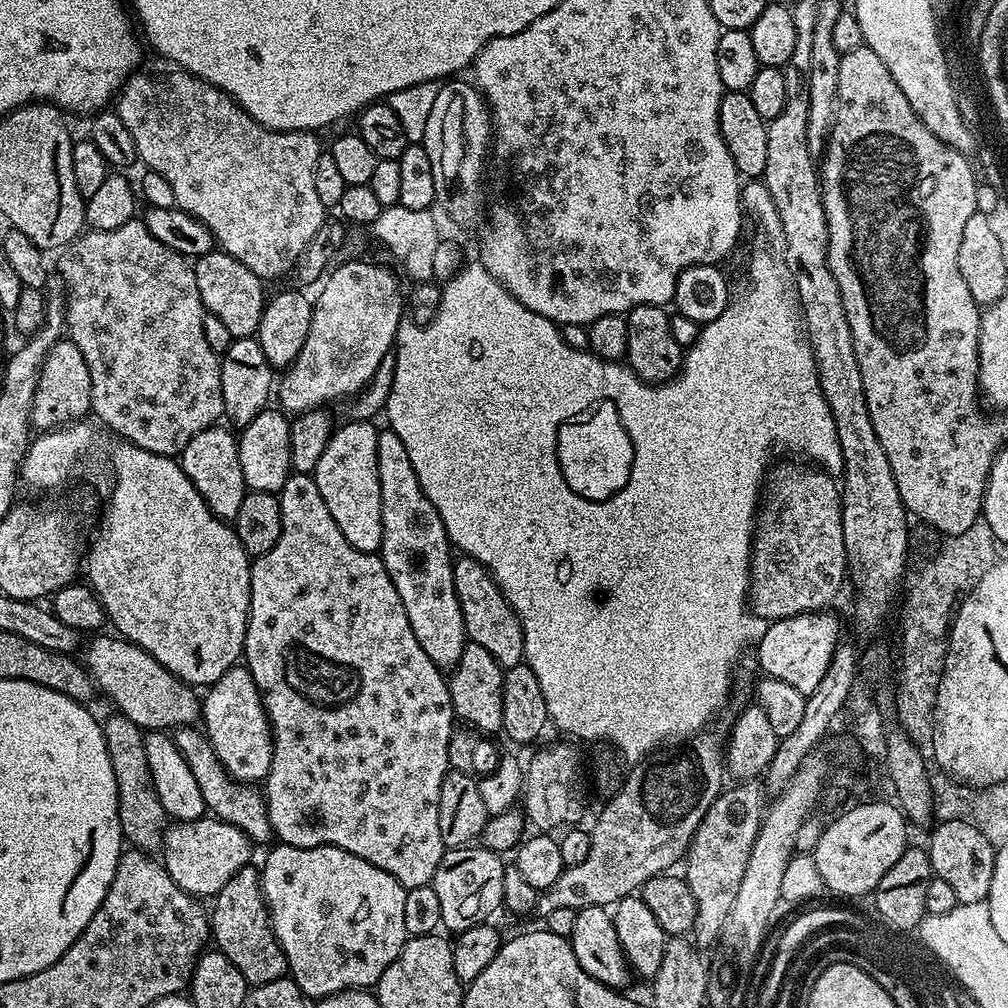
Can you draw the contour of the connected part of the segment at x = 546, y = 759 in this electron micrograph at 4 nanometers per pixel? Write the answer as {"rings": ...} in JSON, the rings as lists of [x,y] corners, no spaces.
{"rings":[[[561,741],[542,747],[526,764],[522,808],[527,821],[542,832],[579,825],[586,810],[586,776],[582,758],[570,745],[573,743]]]}

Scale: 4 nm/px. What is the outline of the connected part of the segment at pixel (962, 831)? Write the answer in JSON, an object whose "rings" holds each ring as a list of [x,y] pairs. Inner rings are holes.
{"rings":[[[941,820],[932,830],[932,836],[930,832],[927,837],[926,847],[934,875],[943,878],[954,889],[958,904],[987,901],[990,894],[990,878],[994,878],[994,845],[981,830],[960,821]]]}

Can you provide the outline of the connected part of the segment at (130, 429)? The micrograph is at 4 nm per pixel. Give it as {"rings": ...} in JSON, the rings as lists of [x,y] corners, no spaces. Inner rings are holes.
{"rings":[[[137,218],[126,222],[126,226],[118,226],[118,230],[88,230],[76,237],[59,253],[60,261],[56,268],[60,271],[60,280],[68,291],[66,295],[66,336],[82,350],[82,358],[86,358],[86,370],[90,370],[90,398],[92,399],[93,417],[97,416],[112,432],[117,432],[121,441],[133,444],[154,454],[162,454],[173,458],[179,457],[181,450],[202,430],[213,427],[216,419],[224,416],[222,402],[222,378],[220,377],[221,357],[210,350],[210,342],[206,342],[204,329],[204,303],[202,294],[198,294],[198,278],[196,269],[190,263],[189,257],[170,250],[170,246],[162,246],[154,234],[144,224],[143,219]]]}

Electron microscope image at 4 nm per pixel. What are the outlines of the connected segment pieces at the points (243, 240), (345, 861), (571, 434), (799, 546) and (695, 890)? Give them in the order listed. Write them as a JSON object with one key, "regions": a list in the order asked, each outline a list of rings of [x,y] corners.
{"regions":[[[[140,70],[129,76],[114,100],[114,111],[118,114],[118,118],[122,118],[122,126],[126,126],[126,130],[130,130],[130,138],[134,138],[139,163],[141,165],[144,163],[143,167],[147,171],[162,174],[162,178],[166,178],[166,182],[170,182],[170,187],[174,190],[176,207],[188,212],[194,218],[198,218],[212,231],[212,239],[218,245],[219,251],[238,258],[238,262],[242,262],[242,266],[254,270],[254,274],[258,274],[260,279],[265,282],[276,280],[279,276],[286,275],[287,272],[289,275],[299,264],[300,256],[307,250],[308,243],[314,238],[314,234],[318,234],[318,230],[324,225],[326,219],[324,203],[322,198],[318,198],[318,189],[314,187],[314,170],[318,158],[322,154],[322,148],[316,141],[317,133],[276,132],[273,128],[262,126],[254,118],[250,118],[250,114],[246,114],[246,110],[242,110],[242,106],[233,96],[228,96],[220,88],[215,88],[213,84],[205,80],[199,80],[189,72],[168,70],[172,72],[164,72],[161,76],[151,76],[150,73],[144,71]]],[[[277,843],[276,848],[267,849],[268,857],[264,860],[264,868],[259,869],[260,885],[264,891],[264,901],[268,904],[268,917],[272,923],[272,932],[276,940],[282,946],[284,957],[288,963],[288,972],[290,979],[303,990],[305,997],[319,998],[328,996],[331,992],[342,992],[345,988],[363,988],[371,989],[382,978],[386,966],[400,957],[400,951],[404,943],[410,939],[406,930],[406,894],[407,888],[403,888],[386,870],[378,870],[366,858],[358,858],[358,854],[350,854],[338,846],[314,846],[313,848],[299,848],[289,844]]],[[[604,401],[588,415],[568,421],[559,428],[556,443],[559,468],[566,484],[588,501],[604,501],[625,488],[633,468],[633,442],[613,403]]],[[[780,464],[771,469],[770,475],[767,477],[766,480],[766,487],[763,489],[762,492],[762,503],[759,505],[758,508],[758,515],[756,518],[756,531],[752,534],[752,579],[748,586],[748,598],[750,601],[750,608],[751,611],[755,612],[756,615],[763,618],[766,622],[771,622],[773,620],[785,620],[786,618],[790,618],[791,616],[800,616],[803,614],[803,612],[819,612],[821,610],[827,609],[829,607],[828,603],[831,602],[832,599],[835,598],[836,595],[840,592],[840,587],[844,584],[844,572],[846,576],[846,569],[848,568],[848,555],[846,554],[846,546],[844,545],[844,535],[842,534],[842,510],[844,509],[843,503],[842,503],[842,488],[839,483],[836,484],[831,475],[829,473],[821,470],[819,467],[816,466],[808,466],[812,468],[799,468],[796,464]]],[[[745,780],[733,785],[733,788],[732,785],[725,787],[710,810],[706,810],[698,830],[692,835],[683,865],[683,879],[688,881],[690,894],[694,894],[694,902],[698,906],[691,935],[701,950],[714,947],[716,939],[721,939],[730,906],[734,906],[738,886],[742,886],[742,874],[746,874],[746,862],[750,862],[754,838],[766,813],[766,792],[760,780]]]]}

